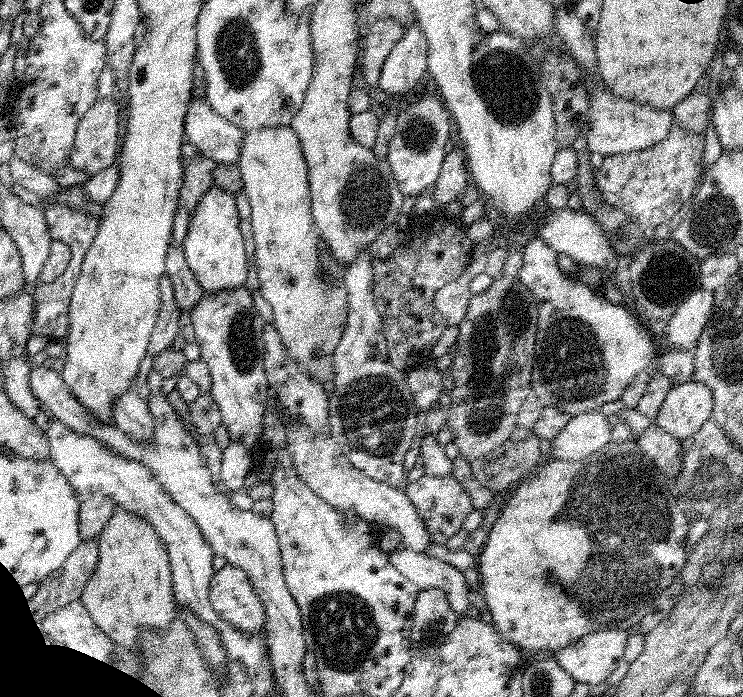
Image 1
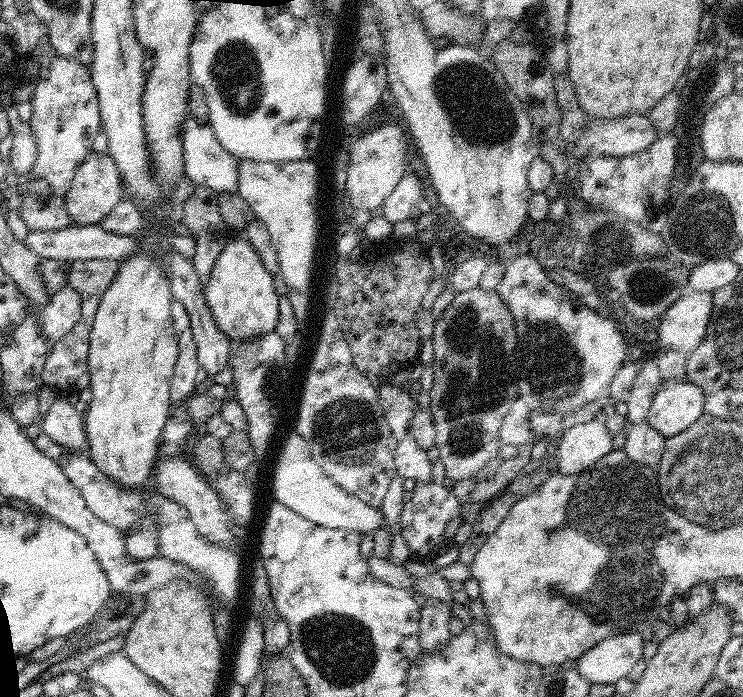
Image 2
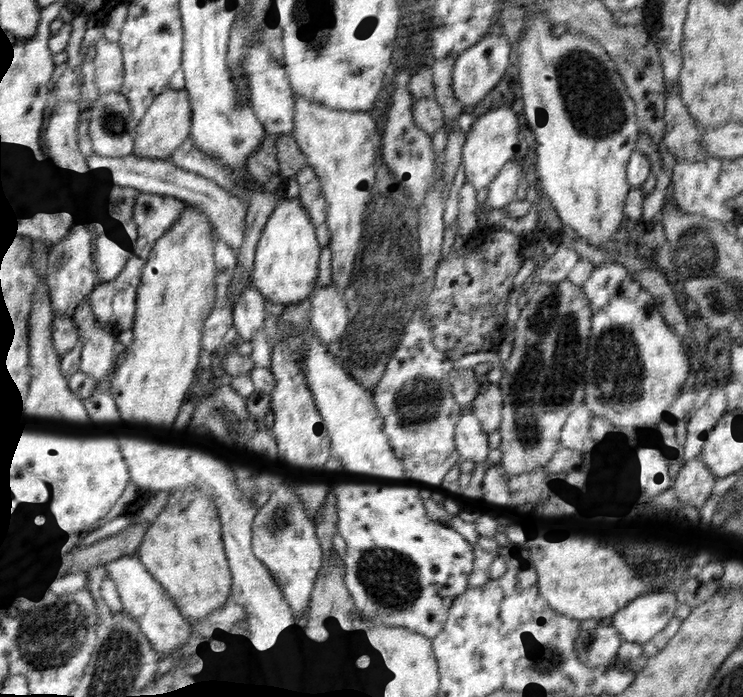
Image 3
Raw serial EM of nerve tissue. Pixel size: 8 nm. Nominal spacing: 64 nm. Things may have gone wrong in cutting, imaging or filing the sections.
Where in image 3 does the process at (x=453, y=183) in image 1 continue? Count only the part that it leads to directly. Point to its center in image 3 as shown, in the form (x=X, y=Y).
(x=503, y=189)

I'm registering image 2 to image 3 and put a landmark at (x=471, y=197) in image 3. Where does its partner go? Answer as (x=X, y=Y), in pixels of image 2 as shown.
(x=362, y=216)

